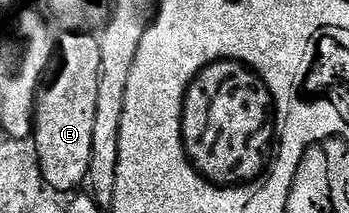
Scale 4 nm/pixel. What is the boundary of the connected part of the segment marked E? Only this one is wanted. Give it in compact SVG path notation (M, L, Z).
M87 32L64 35L57 52L59 73L52 84L50 81L46 85L45 91L37 101L33 141L39 151L40 166L47 188L55 192L71 192L82 180L84 183L88 179L93 158L98 90L102 80L99 36L90 36Z

